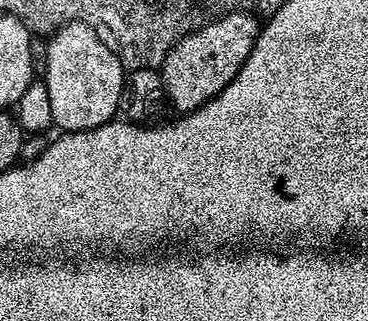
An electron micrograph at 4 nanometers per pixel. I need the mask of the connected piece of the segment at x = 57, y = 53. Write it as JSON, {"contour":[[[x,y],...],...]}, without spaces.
{"contour":[[[89,23],[64,24],[50,36],[48,53],[44,56],[44,76],[42,82],[50,90],[50,114],[52,123],[61,133],[85,132],[107,124],[120,112],[123,84],[126,69],[115,52],[107,48],[106,42],[100,41],[95,29]]]}

